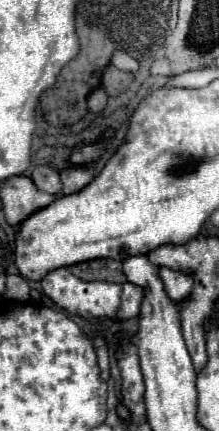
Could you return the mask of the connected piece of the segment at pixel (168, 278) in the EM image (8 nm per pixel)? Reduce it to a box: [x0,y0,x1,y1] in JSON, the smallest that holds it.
[159,267,193,301]

